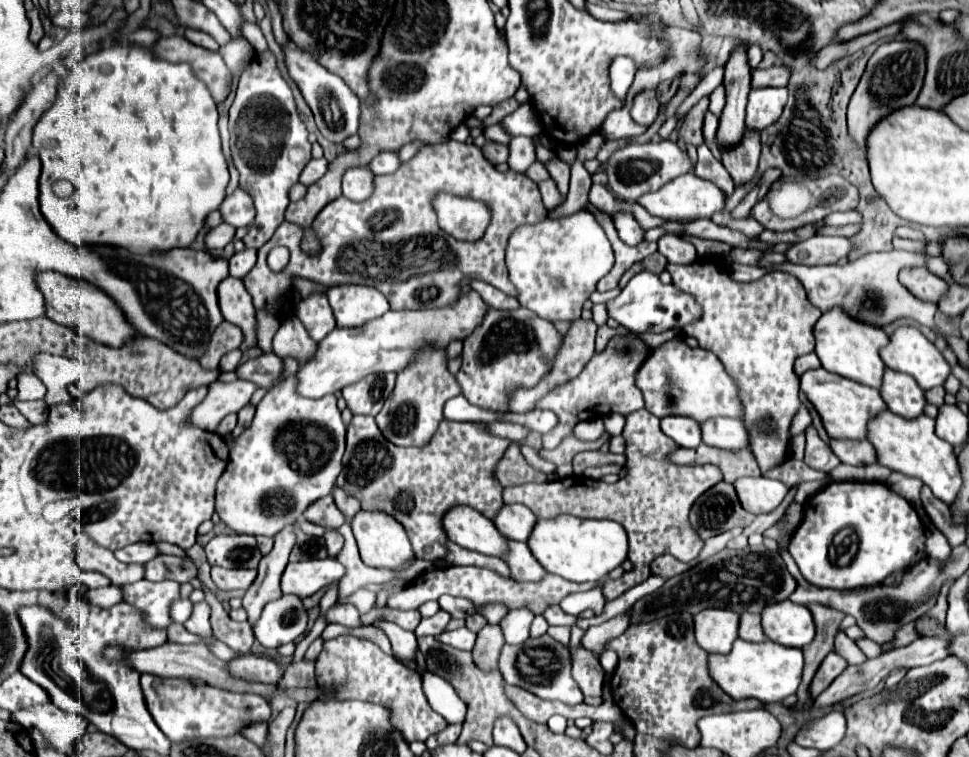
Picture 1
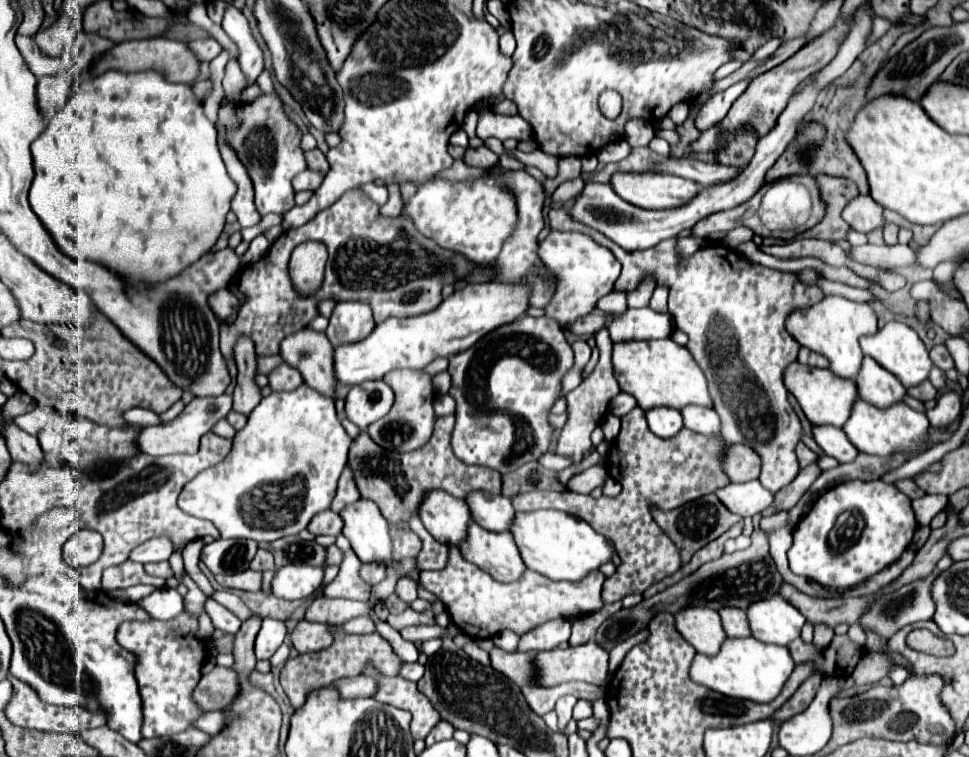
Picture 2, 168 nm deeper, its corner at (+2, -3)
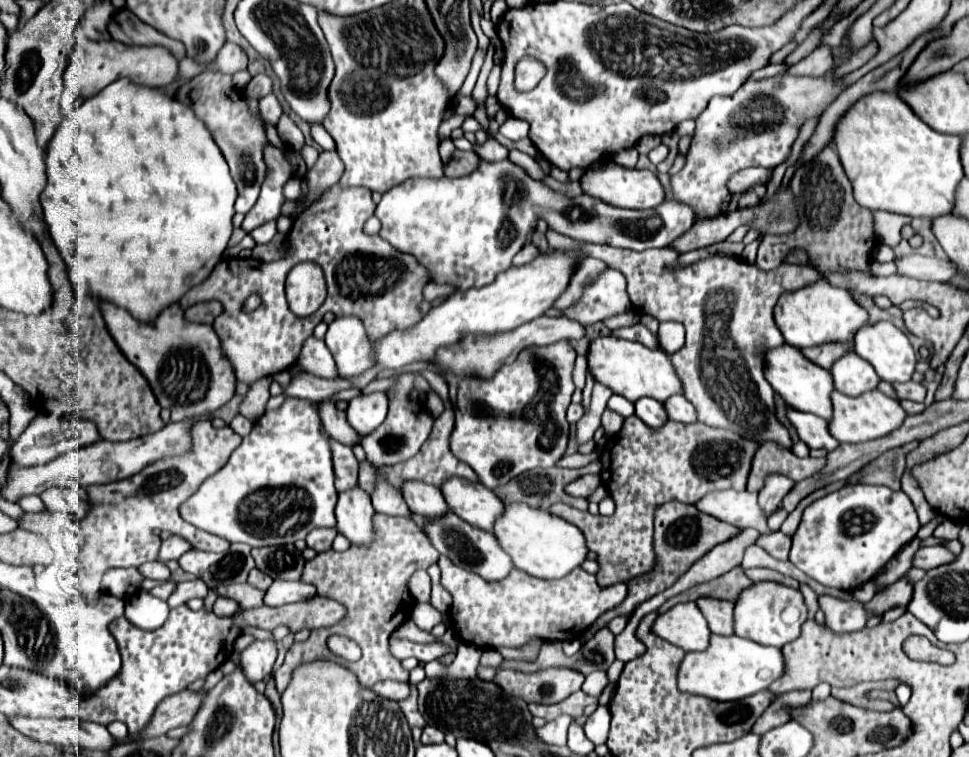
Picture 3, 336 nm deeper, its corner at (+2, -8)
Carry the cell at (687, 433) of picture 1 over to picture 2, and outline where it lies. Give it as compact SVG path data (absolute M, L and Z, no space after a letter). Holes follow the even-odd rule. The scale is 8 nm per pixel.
M657 408L647 412L647 422L649 430L661 438L673 438L679 434L683 428L683 416L679 410L669 410L669 408Z

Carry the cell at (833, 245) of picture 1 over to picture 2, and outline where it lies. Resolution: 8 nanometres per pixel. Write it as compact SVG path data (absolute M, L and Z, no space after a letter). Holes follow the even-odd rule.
M853 246L849 252L845 252L851 260L859 262L859 264L867 264L867 266L907 266L907 264L915 264L915 254L911 246Z

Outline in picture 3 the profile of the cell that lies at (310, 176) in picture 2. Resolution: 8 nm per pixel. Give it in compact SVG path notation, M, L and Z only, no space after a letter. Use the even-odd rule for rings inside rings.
M291 177L291 179L285 183L285 187L283 187L283 195L285 195L287 201L295 201L295 199L299 197L299 193L301 193L299 183L301 183L301 181L299 181L297 177Z

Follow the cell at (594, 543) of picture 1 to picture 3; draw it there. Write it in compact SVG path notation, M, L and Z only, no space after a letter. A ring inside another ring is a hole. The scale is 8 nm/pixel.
M525 503L505 505L503 515L495 521L493 535L497 537L503 551L513 559L515 567L541 579L559 579L569 571L579 567L587 557L587 547L581 531L567 523L565 519L543 511L533 509Z

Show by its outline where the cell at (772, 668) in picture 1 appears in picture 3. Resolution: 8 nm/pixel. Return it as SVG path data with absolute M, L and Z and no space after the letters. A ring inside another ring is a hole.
M711 635L705 651L685 653L677 673L677 687L683 693L703 695L715 701L737 701L769 689L769 685L783 673L783 665L783 655L777 647L761 645L737 635Z

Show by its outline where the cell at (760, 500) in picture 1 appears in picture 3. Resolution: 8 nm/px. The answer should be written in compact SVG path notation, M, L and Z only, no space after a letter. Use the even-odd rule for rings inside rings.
M711 491L695 503L701 513L707 513L719 521L735 525L739 529L753 527L761 533L769 533L767 519L757 503L757 493L749 491Z

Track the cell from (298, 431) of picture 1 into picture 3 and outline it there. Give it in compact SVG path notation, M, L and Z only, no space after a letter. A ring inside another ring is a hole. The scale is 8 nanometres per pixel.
M287 397L285 403L275 409L275 411L267 411L263 417L259 417L255 421L255 427L253 431L243 437L243 443L231 453L227 465L223 469L219 469L215 475L211 475L209 479L205 479L205 483L199 487L199 491L189 497L183 507L181 507L181 517L185 521L189 521L191 525L203 529L203 531L209 531L209 533L215 533L215 535L221 535L225 539L229 539L231 543L247 543L251 547L265 547L265 545L287 545L287 543L295 543L297 539L305 539L309 531L317 529L317 527L335 527L337 521L335 521L335 503L337 503L337 491L335 491L335 485L333 485L333 463L331 463L331 451L329 451L329 443L327 443L327 437L319 431L319 413L313 409L311 401L307 399L293 399L293 397Z

